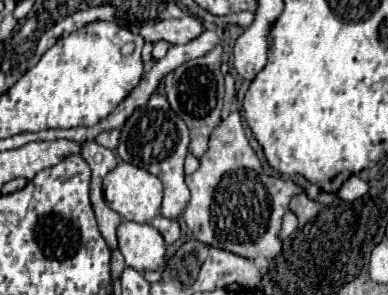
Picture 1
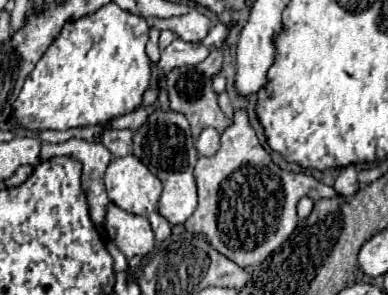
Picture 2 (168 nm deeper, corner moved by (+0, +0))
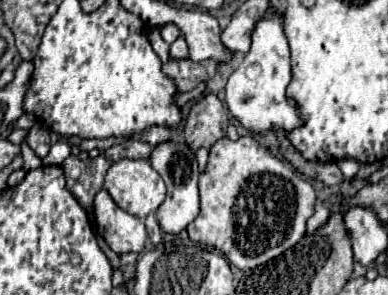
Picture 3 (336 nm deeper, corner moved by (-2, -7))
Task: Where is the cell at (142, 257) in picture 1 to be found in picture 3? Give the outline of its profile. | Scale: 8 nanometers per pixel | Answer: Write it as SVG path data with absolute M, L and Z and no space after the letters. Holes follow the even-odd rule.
M100 190L94 198L94 216L98 232L116 254L140 254L144 250L148 240L144 222L118 208L106 190Z

